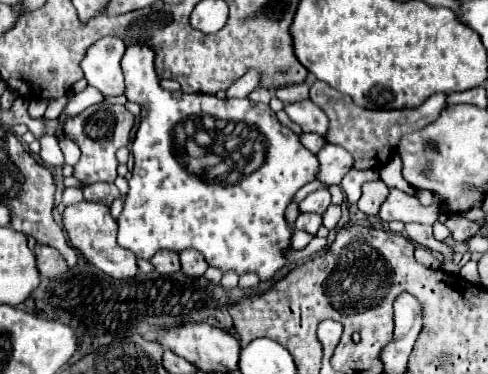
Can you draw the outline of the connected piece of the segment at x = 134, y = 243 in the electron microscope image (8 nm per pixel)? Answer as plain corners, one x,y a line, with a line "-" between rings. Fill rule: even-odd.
128,44
126,52
122,56
122,72
126,78
126,98
142,104
144,120
140,122
140,128
136,132
136,138
132,142
132,156
134,156
134,168
132,178
128,182
128,194
124,196
124,210
118,218
118,242
132,250
138,258
150,260
158,250
170,250
170,252
182,252
186,248
198,250
208,266
222,270
226,274
228,270
234,270
238,276
246,272
258,274
262,282
272,280
278,270
288,266
288,250
292,248
292,226
286,222
284,210
292,202
294,194
310,180
314,180
314,174
318,172
318,160
312,152
308,152
300,140
298,134
294,134
290,128
282,126
278,118
268,112
264,106
248,102
246,98
216,98
208,94
182,94
182,92
166,92
160,88
160,80
154,72
154,56
152,48
148,44
-
202,116
214,116
218,120
244,120
248,126
256,126
268,146
266,146
266,160
264,164
252,172
246,178
240,178
238,182
224,184
224,178
230,176
230,172
224,176
222,164
210,164
210,150
198,148
194,142
188,142
188,134
194,134
194,118

